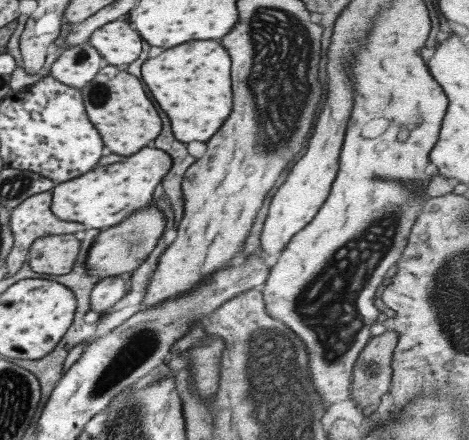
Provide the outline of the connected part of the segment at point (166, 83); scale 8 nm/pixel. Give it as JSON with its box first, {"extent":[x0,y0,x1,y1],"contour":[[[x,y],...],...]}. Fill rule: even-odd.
{"extent":[141,40,231,144],"contour":[[[193,40],[193,42],[181,44],[179,48],[171,48],[155,58],[149,58],[141,66],[141,74],[143,74],[141,78],[145,86],[149,88],[157,104],[163,108],[163,112],[169,116],[175,138],[185,144],[193,140],[206,143],[229,116],[231,112],[231,74],[229,72],[231,72],[231,60],[227,50],[219,42],[211,42],[211,40]]]}

